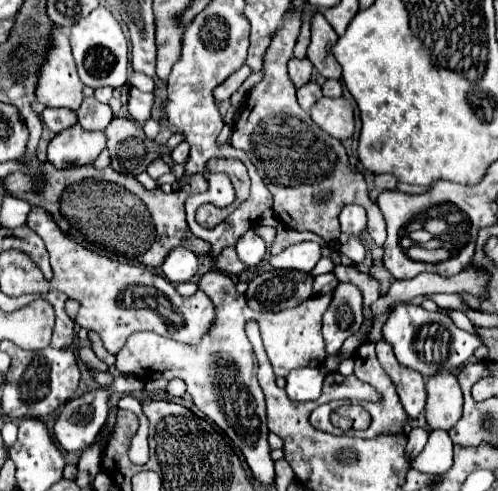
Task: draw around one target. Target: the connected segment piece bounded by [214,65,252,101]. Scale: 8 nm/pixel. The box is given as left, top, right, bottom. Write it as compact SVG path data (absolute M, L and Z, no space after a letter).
M244 65L244 67L240 67L236 73L232 73L222 85L218 85L216 89L214 89L214 97L216 97L216 101L226 101L226 99L230 99L230 95L246 81L246 77L252 73L252 69L248 67L248 65Z

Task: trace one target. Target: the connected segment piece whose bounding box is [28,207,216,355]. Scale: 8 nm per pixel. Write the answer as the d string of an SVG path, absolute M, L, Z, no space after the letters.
M40 207L30 211L28 227L44 239L50 253L50 265L54 269L50 281L52 291L66 293L70 299L80 303L76 323L88 331L96 331L110 353L116 355L128 341L128 335L136 331L152 331L178 343L192 345L200 343L208 327L212 327L212 321L216 319L214 303L202 291L196 291L192 297L182 297L170 281L150 267L118 263L78 245L74 239L64 235L54 219Z

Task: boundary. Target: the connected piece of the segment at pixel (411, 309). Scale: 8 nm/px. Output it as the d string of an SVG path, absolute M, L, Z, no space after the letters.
M398 303L384 327L382 327L382 341L392 345L396 359L414 371L420 371L424 377L432 377L440 371L456 371L464 365L476 347L480 347L480 339L474 333L462 331L454 325L454 321L444 313L430 313L412 303Z

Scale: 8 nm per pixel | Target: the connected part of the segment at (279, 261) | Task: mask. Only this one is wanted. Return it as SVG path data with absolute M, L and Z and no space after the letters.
M302 241L286 247L280 255L270 257L270 265L274 269L298 269L312 271L318 259L322 257L322 247L312 241Z

